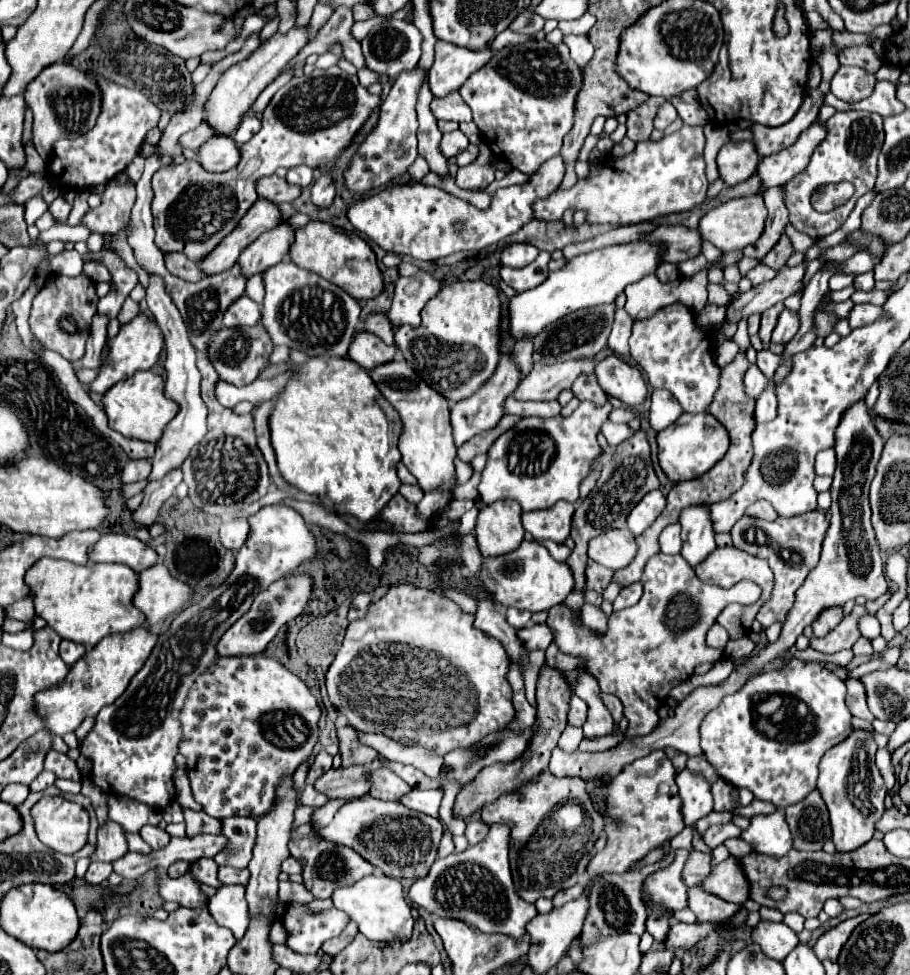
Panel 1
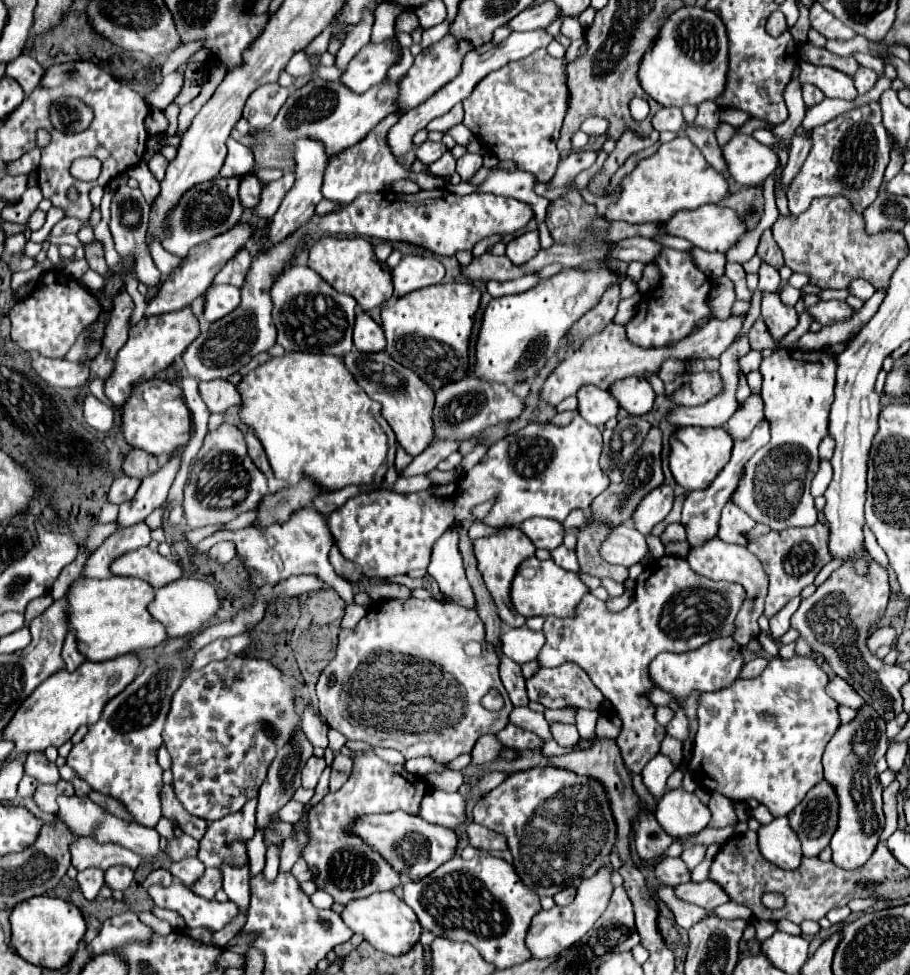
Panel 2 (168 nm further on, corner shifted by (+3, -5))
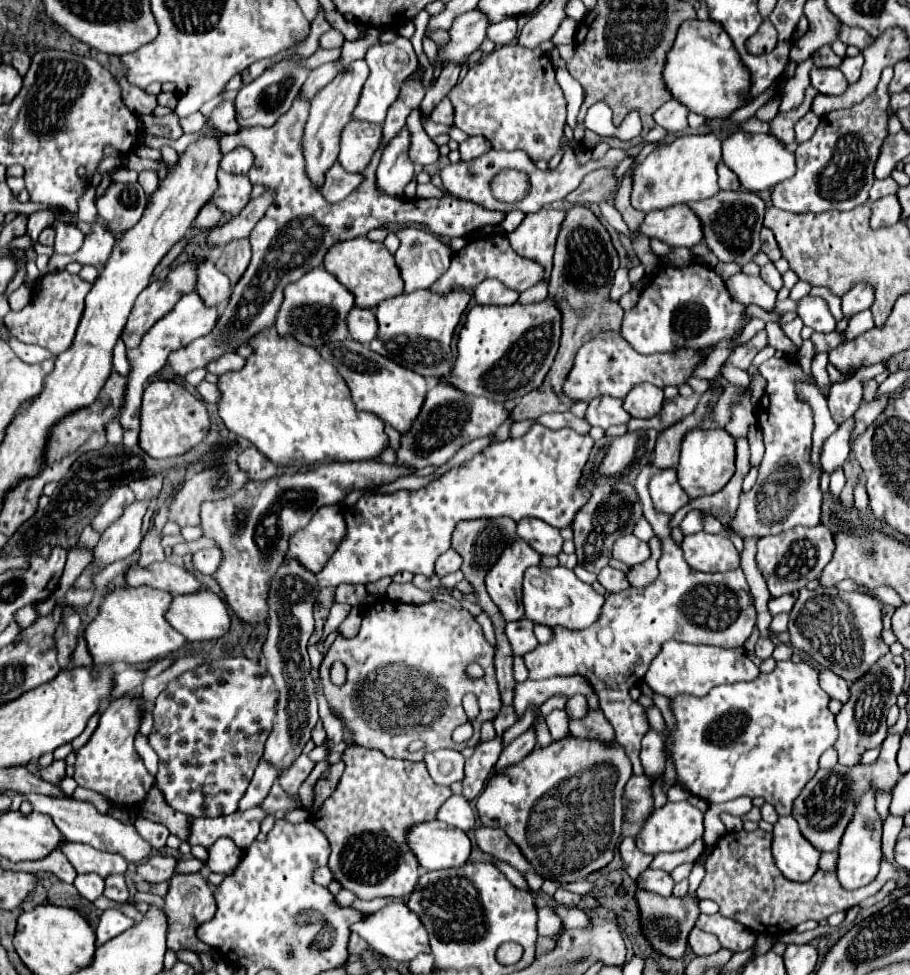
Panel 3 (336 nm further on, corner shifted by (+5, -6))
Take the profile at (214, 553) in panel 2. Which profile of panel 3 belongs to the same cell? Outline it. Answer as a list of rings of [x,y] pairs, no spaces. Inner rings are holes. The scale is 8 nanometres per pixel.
[[[204,548],[192,556],[194,570],[198,570],[200,574],[206,574],[206,576],[216,572],[218,564],[220,564],[220,550],[218,548]]]

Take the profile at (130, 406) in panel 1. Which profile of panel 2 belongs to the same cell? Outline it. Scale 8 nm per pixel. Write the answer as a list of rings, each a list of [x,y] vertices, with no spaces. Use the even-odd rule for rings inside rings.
[[[150,379],[134,385],[134,391],[120,407],[120,431],[126,443],[152,455],[168,455],[186,447],[190,441],[190,423],[192,419],[182,389],[164,379]]]

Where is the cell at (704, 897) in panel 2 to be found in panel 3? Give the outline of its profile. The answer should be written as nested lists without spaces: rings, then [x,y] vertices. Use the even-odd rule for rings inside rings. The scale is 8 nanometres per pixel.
[[[638,890],[636,892],[636,902],[638,902],[638,912],[640,912],[640,926],[644,938],[650,942],[650,946],[668,958],[682,958],[688,946],[688,932],[694,928],[696,918],[700,914],[698,910],[698,898],[696,896],[684,896],[684,898],[662,898],[652,892]]]

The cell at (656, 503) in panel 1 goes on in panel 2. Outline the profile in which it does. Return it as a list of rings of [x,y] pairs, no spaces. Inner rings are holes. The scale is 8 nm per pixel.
[[[660,485],[654,491],[650,491],[634,511],[634,527],[642,535],[648,535],[652,527],[668,515],[668,511],[672,509],[672,501],[674,501],[674,493],[666,485]]]

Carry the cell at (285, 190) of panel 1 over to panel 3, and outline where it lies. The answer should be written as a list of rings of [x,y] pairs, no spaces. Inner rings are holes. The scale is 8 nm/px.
[[[218,170],[218,190],[214,194],[216,206],[224,212],[236,214],[248,204],[248,196],[252,192],[252,184],[248,176],[236,176]]]

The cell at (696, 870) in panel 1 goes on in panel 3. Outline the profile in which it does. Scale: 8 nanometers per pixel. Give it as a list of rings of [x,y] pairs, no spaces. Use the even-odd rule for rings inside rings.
[[[644,870],[640,874],[640,878],[636,880],[636,886],[640,890],[648,890],[648,892],[654,892],[654,894],[660,894],[660,896],[670,896],[672,894],[672,888],[674,888],[674,880],[668,872],[664,870]]]

